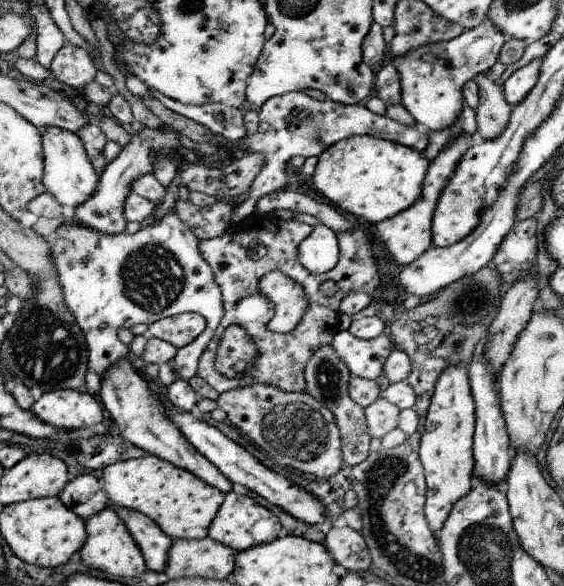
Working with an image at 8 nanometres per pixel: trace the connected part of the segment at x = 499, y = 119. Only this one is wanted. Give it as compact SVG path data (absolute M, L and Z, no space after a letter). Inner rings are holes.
M478 73L472 80L478 85L479 103L475 110L478 123L476 141L500 137L506 129L513 109L508 105L501 82L491 81L487 73Z

